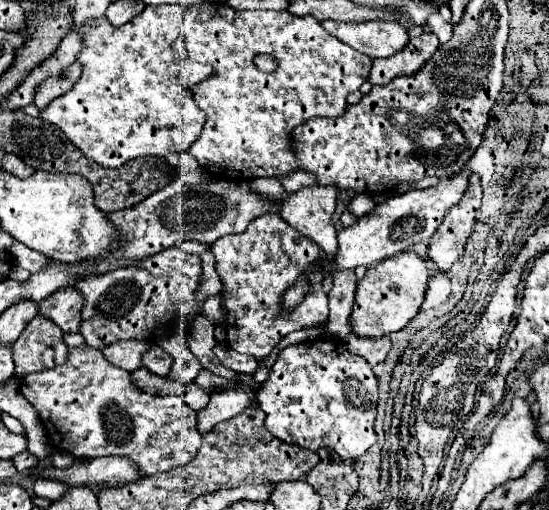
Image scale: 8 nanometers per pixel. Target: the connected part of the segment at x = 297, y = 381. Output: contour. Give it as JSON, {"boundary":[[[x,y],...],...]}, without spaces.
{"boundary":[[[330,336],[280,350],[270,378],[258,390],[258,404],[266,412],[266,428],[274,436],[314,452],[318,448],[332,448],[342,460],[356,460],[378,440],[374,432],[378,380],[364,358],[350,354],[340,340]]]}

